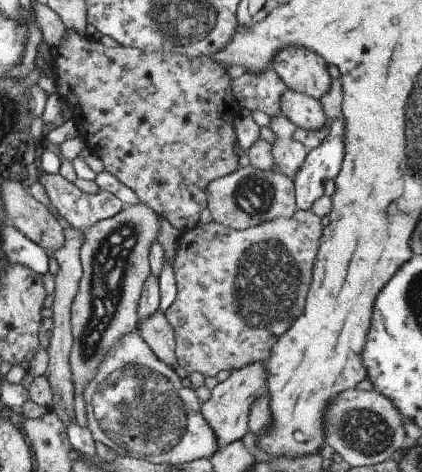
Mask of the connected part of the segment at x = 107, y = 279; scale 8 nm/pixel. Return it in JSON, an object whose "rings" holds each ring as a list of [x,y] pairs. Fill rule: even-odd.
{"rings":[[[143,203],[133,206],[124,206],[122,211],[114,217],[98,221],[84,231],[84,245],[80,248],[80,261],[82,263],[82,277],[79,281],[78,293],[74,296],[71,305],[71,325],[73,333],[73,346],[69,355],[72,370],[72,383],[74,383],[74,415],[80,425],[87,425],[86,401],[84,389],[96,377],[102,359],[110,349],[118,345],[118,341],[126,335],[139,329],[138,301],[142,297],[145,281],[151,274],[149,263],[150,245],[157,241],[160,231],[159,215]]]}

